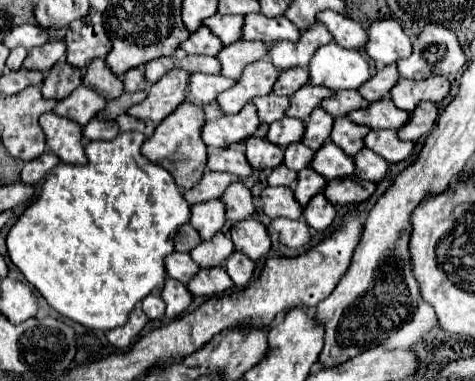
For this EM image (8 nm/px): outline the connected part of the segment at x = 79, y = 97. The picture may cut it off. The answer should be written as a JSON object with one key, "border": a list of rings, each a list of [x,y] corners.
{"border":[[[79,86],[71,96],[57,102],[53,112],[57,116],[63,116],[67,120],[77,122],[79,126],[85,126],[105,106],[107,106],[107,100],[101,94],[95,94],[95,90],[91,90],[91,88]]]}

